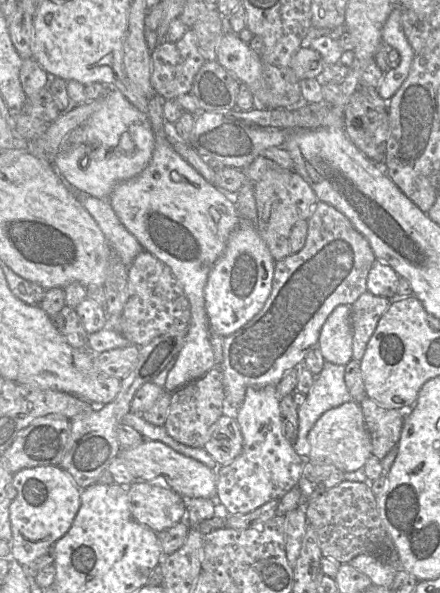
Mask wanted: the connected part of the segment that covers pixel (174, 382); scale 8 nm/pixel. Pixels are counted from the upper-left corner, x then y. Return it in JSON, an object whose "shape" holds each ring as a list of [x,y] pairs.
{"shape":[[[158,94],[149,98],[147,116],[155,135],[155,146],[147,167],[136,177],[119,184],[108,201],[125,228],[138,240],[144,250],[166,264],[182,286],[190,303],[191,319],[186,330],[184,344],[176,356],[173,368],[168,372],[164,389],[172,393],[189,382],[201,378],[216,366],[213,350],[208,340],[208,316],[205,309],[204,288],[208,275],[223,255],[229,237],[238,226],[241,217],[236,204],[218,187],[209,183],[172,147],[165,133],[163,112],[164,98]]]}

